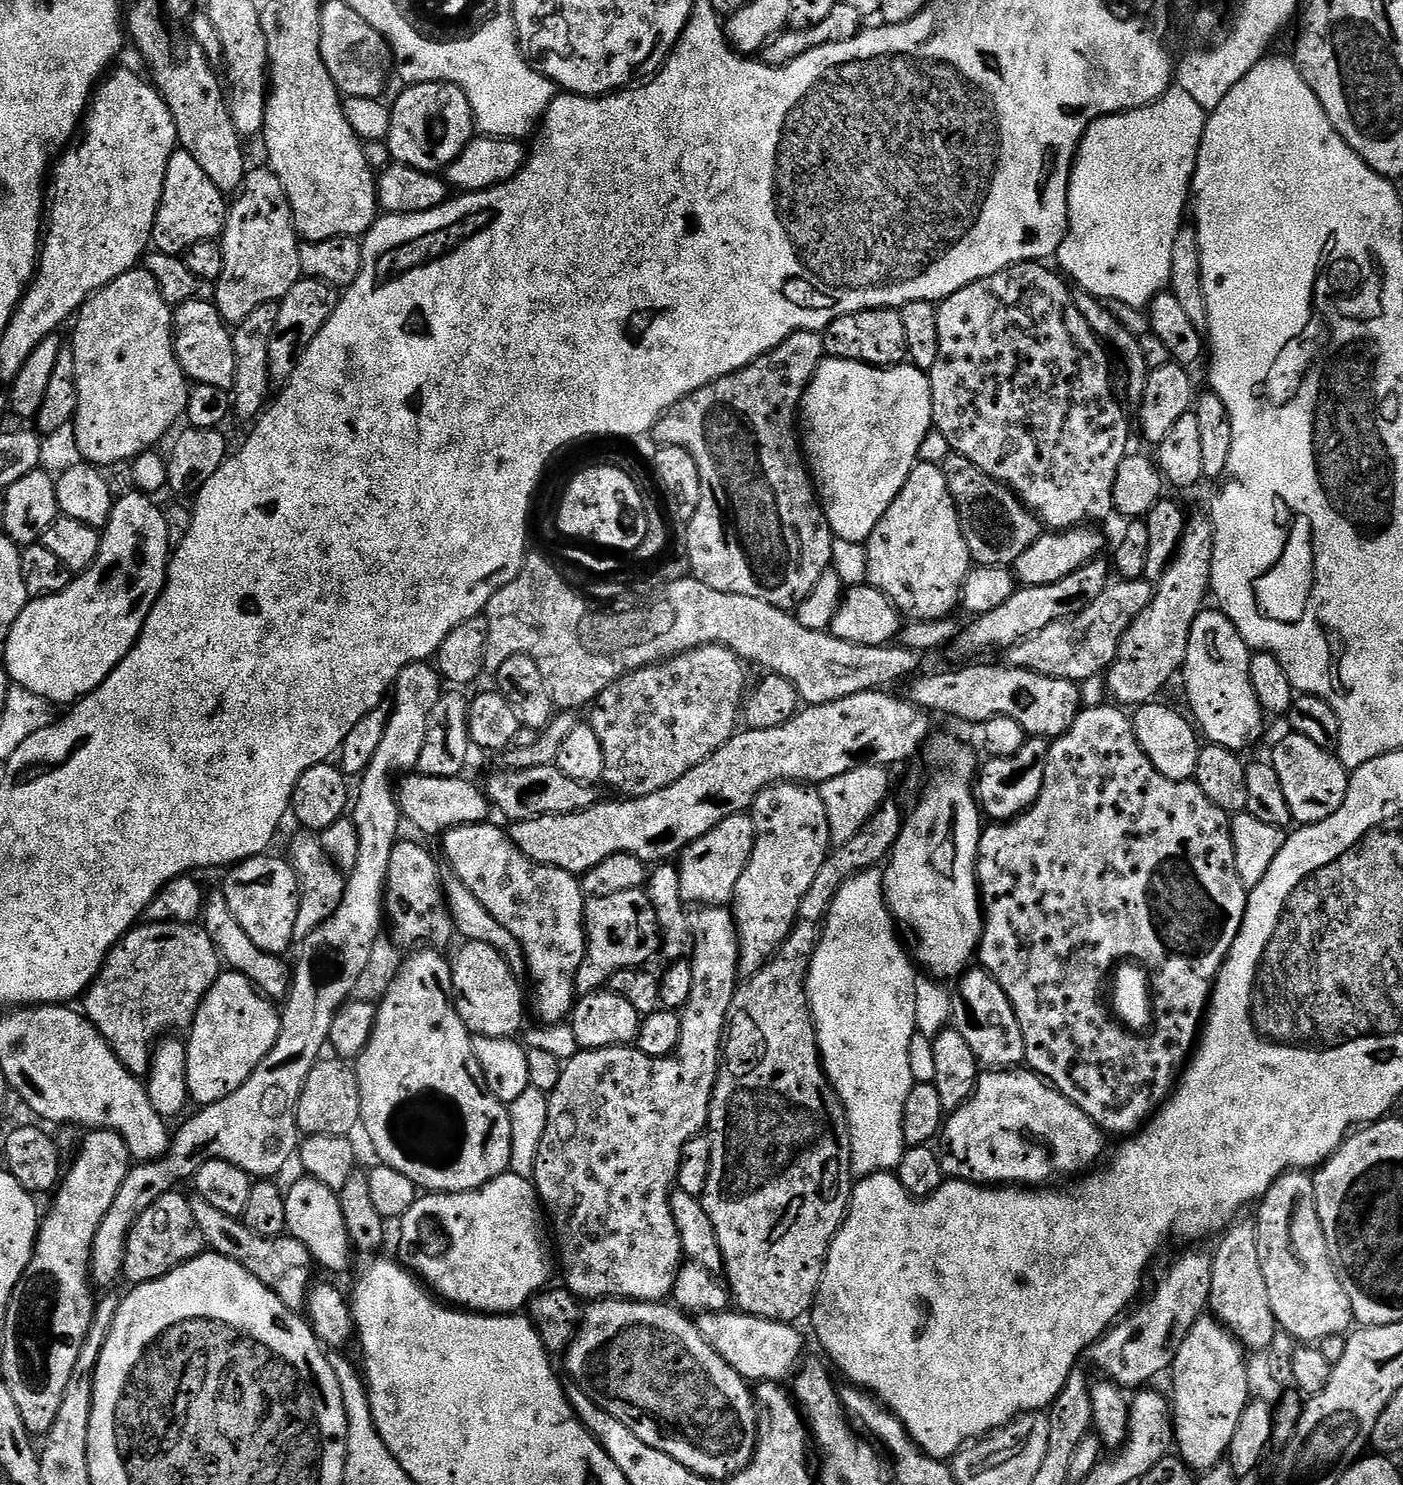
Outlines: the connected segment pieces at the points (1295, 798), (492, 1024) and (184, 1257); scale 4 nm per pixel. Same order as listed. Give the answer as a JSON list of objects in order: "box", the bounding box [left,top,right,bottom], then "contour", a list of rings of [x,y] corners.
[{"box":[1272,735,1350,826],"contour":[[[1287,735],[1272,748],[1272,769],[1278,774],[1278,782],[1282,782],[1282,790],[1286,793],[1286,803],[1290,806],[1293,821],[1300,826],[1317,824],[1330,818],[1330,814],[1334,814],[1334,810],[1342,806],[1350,779],[1349,769],[1342,766],[1335,751],[1310,742],[1310,738]]]},{"box":[451,942,524,1037],"contour":[[[468,942],[463,947],[451,961],[457,1014],[473,1036],[515,1037],[524,1024],[524,992],[516,981],[517,973],[510,970],[498,950],[482,942]]]},{"box":[123,1190,205,1286],"contour":[[[180,1190],[167,1192],[134,1222],[126,1242],[123,1279],[128,1279],[132,1286],[149,1284],[201,1255],[205,1248],[202,1230],[198,1230],[198,1222],[194,1222],[191,1199],[184,1197]]]}]

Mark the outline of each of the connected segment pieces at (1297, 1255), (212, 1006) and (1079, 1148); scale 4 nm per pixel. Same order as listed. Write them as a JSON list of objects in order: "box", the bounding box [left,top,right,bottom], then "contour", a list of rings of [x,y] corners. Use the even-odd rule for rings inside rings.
[{"box":[1254,1170,1354,1342],"contour":[[[1304,1170],[1284,1172],[1272,1183],[1263,1200],[1259,1201],[1259,1208],[1260,1213],[1254,1216],[1258,1262],[1262,1262],[1262,1278],[1266,1278],[1266,1294],[1270,1294],[1270,1310],[1274,1310],[1277,1325],[1283,1331],[1285,1328],[1296,1342],[1319,1342],[1330,1336],[1344,1336],[1354,1324],[1352,1307],[1328,1257],[1326,1234],[1322,1234],[1322,1222],[1318,1218],[1315,1179]]]},{"box":[186,970,280,1106],"contour":[[[231,970],[221,971],[212,989],[204,996],[204,1001],[196,1011],[196,1019],[190,1025],[192,1037],[187,1037],[188,1061],[186,1062],[186,1082],[193,1105],[207,1106],[234,1094],[254,1074],[254,1070],[270,1054],[278,1042],[280,1014],[277,1005],[261,994],[256,985],[245,976]]]},{"box":[938,1070,1106,1186],"contour":[[[984,1070],[981,1071],[980,1077],[976,1080],[976,1088],[972,1091],[969,1100],[944,1121],[944,1127],[938,1137],[939,1143],[944,1143],[944,1152],[942,1148],[939,1153],[940,1165],[945,1177],[953,1180],[971,1180],[974,1184],[985,1186],[1044,1186],[1055,1181],[1052,1180],[1055,1176],[1064,1176],[1067,1172],[1081,1171],[1080,1173],[1083,1173],[1085,1170],[1091,1169],[1105,1155],[1104,1139],[1106,1136],[1100,1127],[1085,1112],[1078,1110],[1078,1106],[1074,1106],[1074,1102],[1070,1102],[1070,1098],[1063,1096],[1044,1077],[1036,1075],[1031,1070]]]}]

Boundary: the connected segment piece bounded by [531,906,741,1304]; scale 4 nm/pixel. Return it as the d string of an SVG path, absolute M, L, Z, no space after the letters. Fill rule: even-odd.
M700 906L691 917L692 950L690 963L694 970L690 999L680 1012L682 1034L678 1037L678 1046L668 1056L654 1058L638 1051L635 1046L614 1046L602 1050L573 1051L569 1060L563 1061L558 1078L558 1086L548 1093L548 1117L546 1118L546 1134L542 1134L542 1142L538 1142L538 1158L534 1162L531 1179L534 1181L537 1197L550 1221L550 1228L556 1231L557 1240L554 1248L558 1253L558 1268L564 1271L563 1287L573 1296L584 1302L593 1300L641 1300L647 1304L664 1302L671 1297L672 1287L676 1281L676 1270L682 1263L682 1249L678 1226L674 1226L674 1214L670 1214L670 1198L674 1191L678 1162L682 1158L682 1146L690 1142L690 1138L701 1135L708 1127L708 1115L712 1105L712 1095L716 1089L716 1080L720 1077L722 1063L722 1045L726 1039L726 1025L730 1002L734 998L740 975L740 943L736 933L736 923L732 917L732 909L728 906Z

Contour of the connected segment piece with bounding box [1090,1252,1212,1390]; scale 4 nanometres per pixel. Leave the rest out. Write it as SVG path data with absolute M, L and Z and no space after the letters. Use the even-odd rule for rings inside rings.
M1184 1252L1164 1273L1156 1289L1145 1295L1123 1318L1092 1345L1092 1364L1101 1377L1113 1380L1119 1388L1140 1390L1159 1372L1167 1373L1176 1356L1176 1347L1186 1338L1190 1326L1205 1315L1210 1298L1212 1256L1204 1252Z

